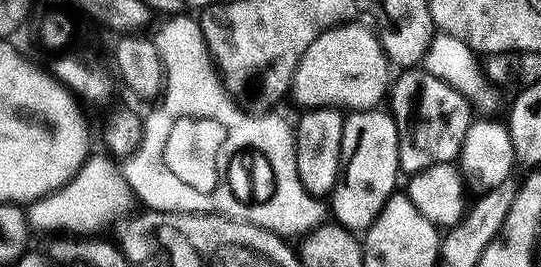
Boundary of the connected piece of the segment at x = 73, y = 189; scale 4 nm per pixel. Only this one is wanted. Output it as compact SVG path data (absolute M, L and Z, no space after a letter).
M90 154L73 178L66 181L59 190L42 195L40 199L28 204L29 225L34 232L97 233L101 231L100 227L114 224L130 210L128 207L135 203L133 190L129 188L122 168L108 154L102 154Z

